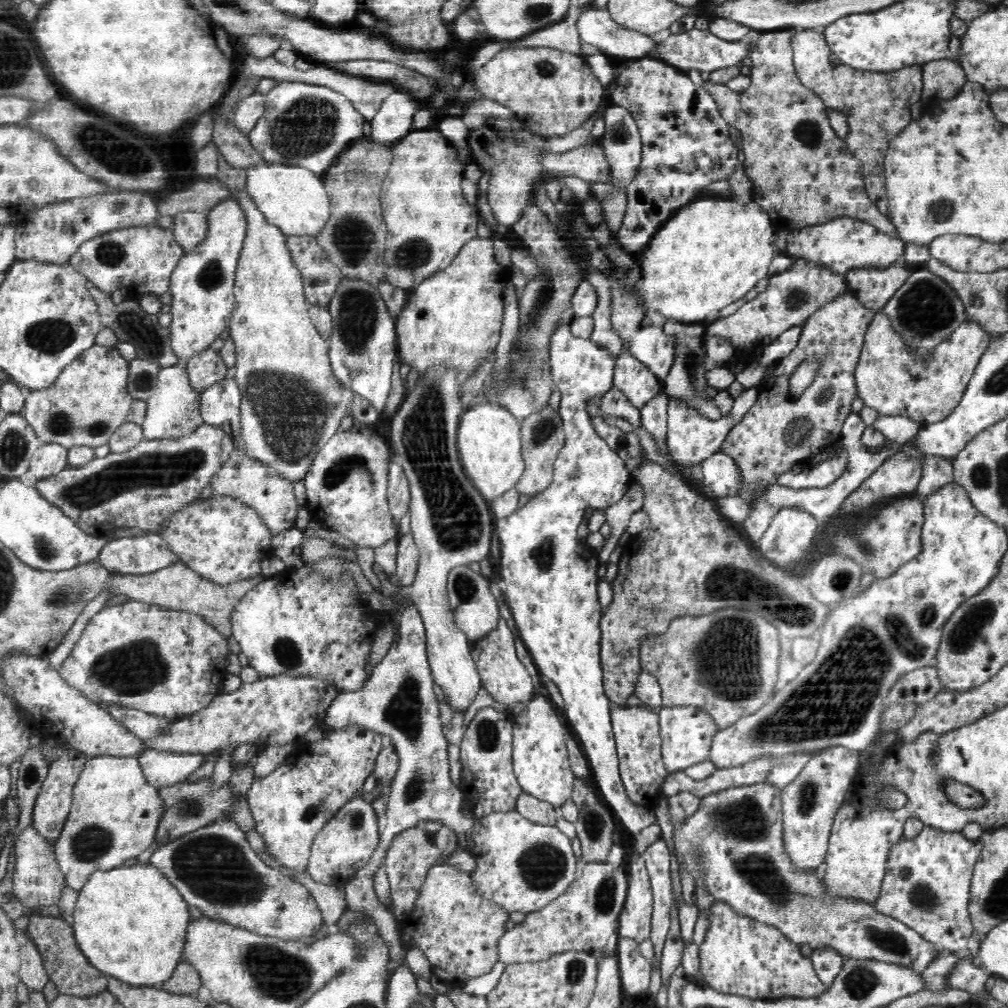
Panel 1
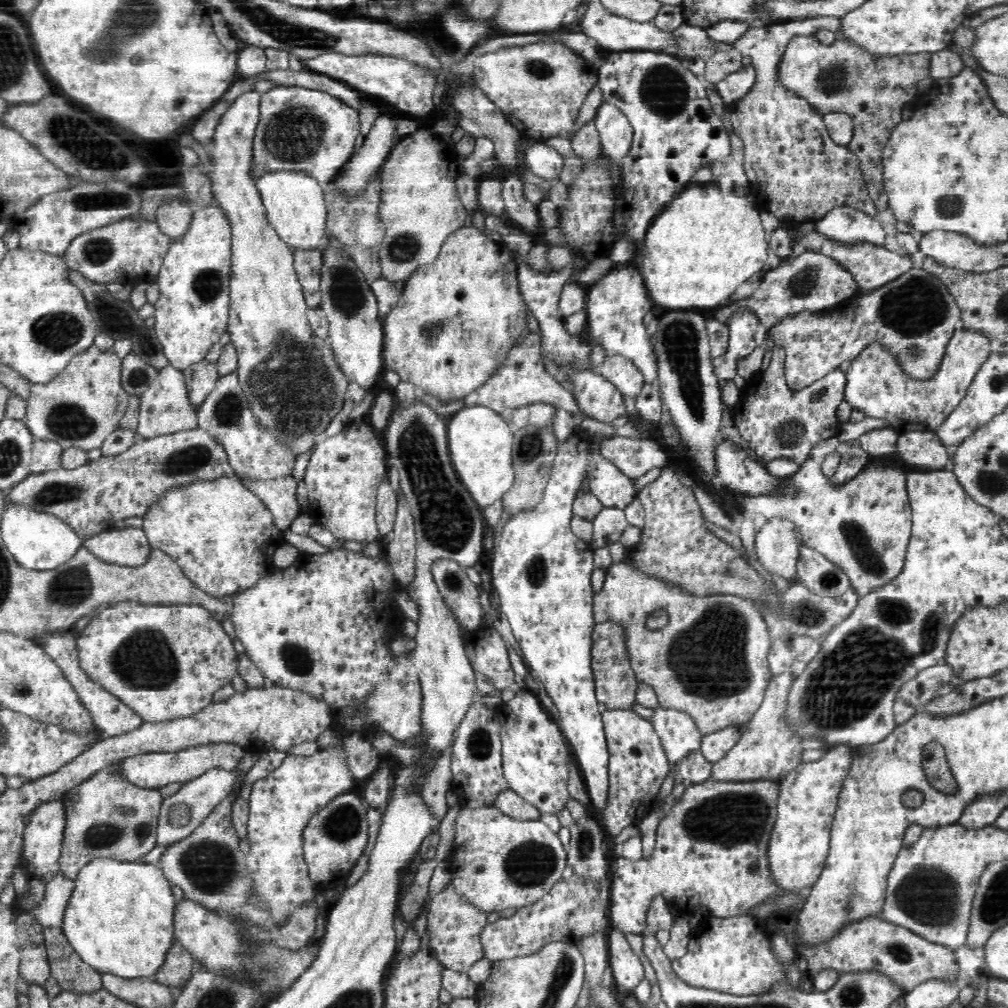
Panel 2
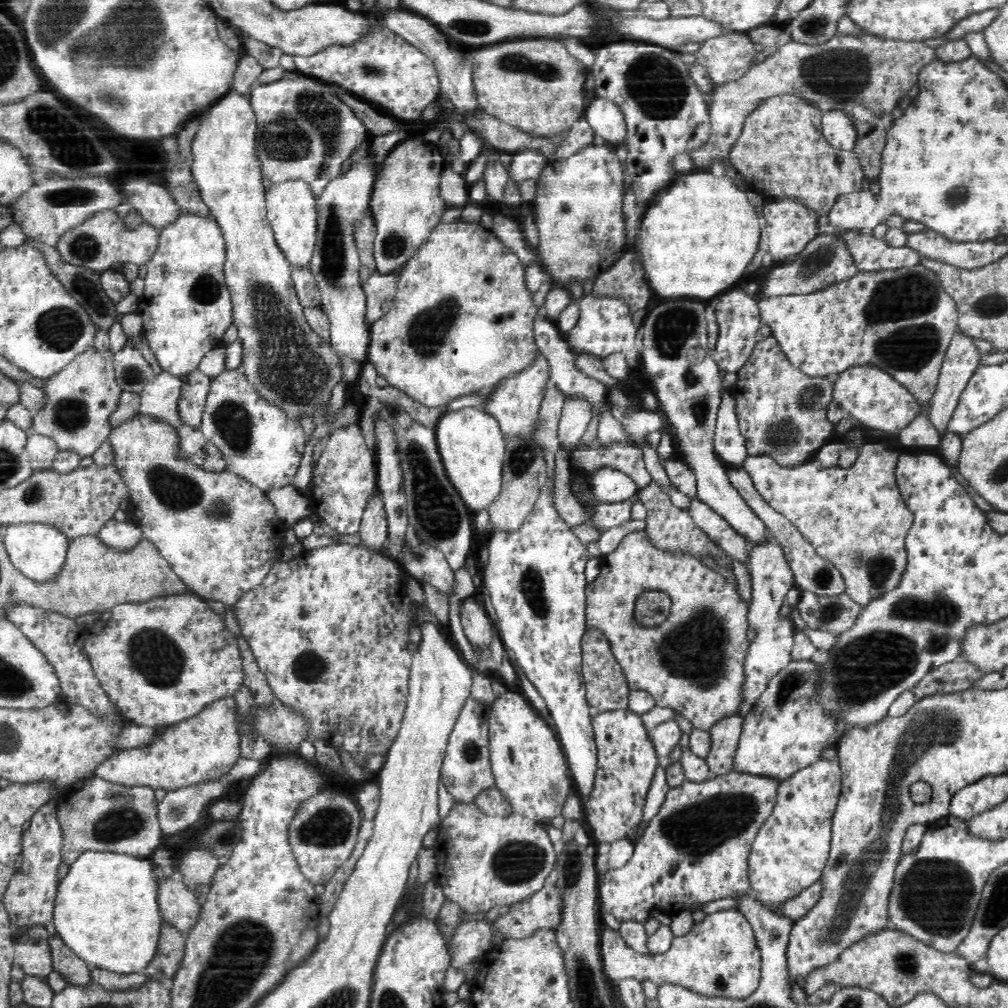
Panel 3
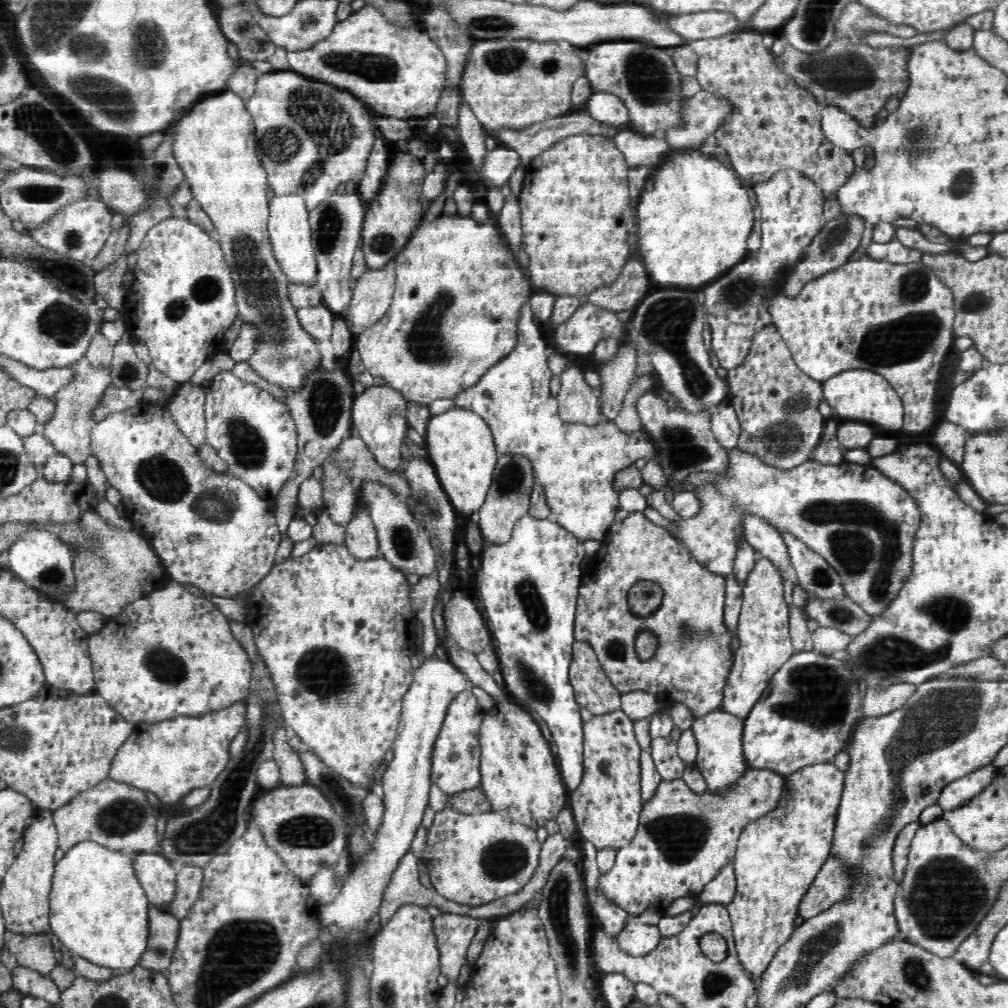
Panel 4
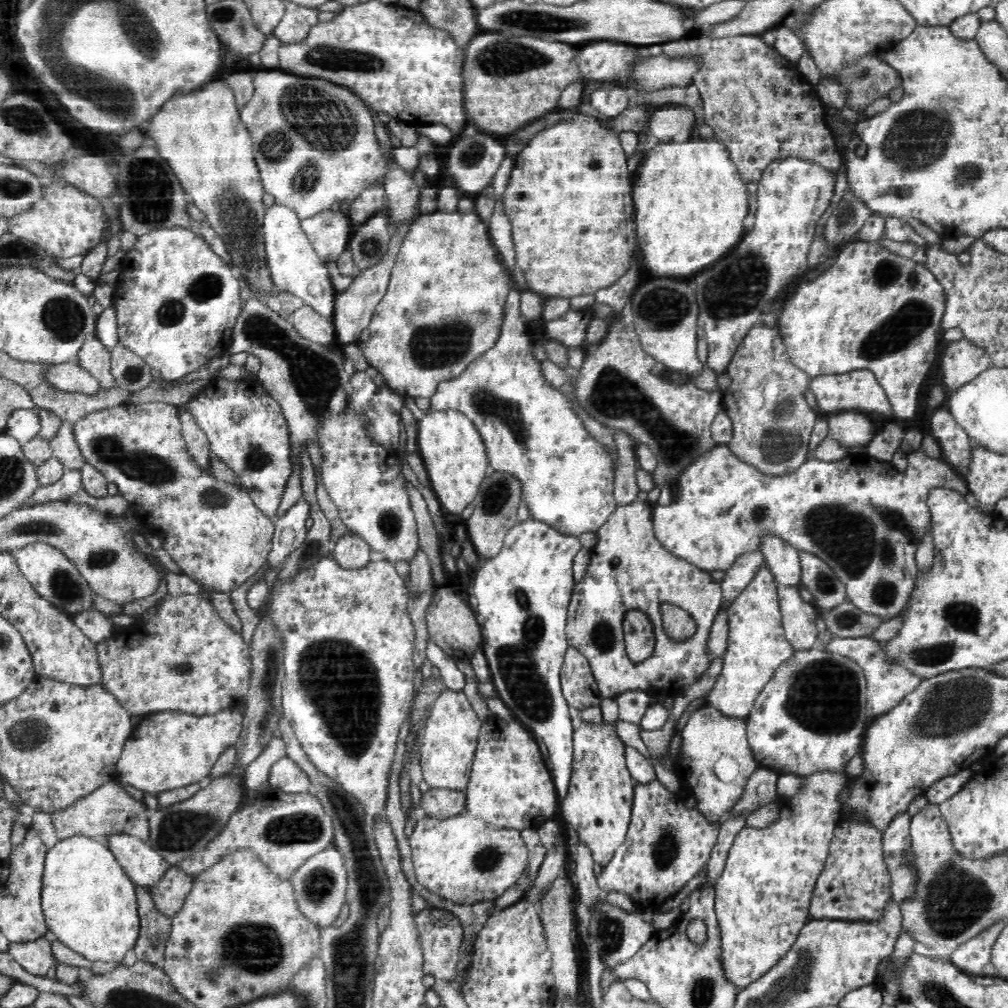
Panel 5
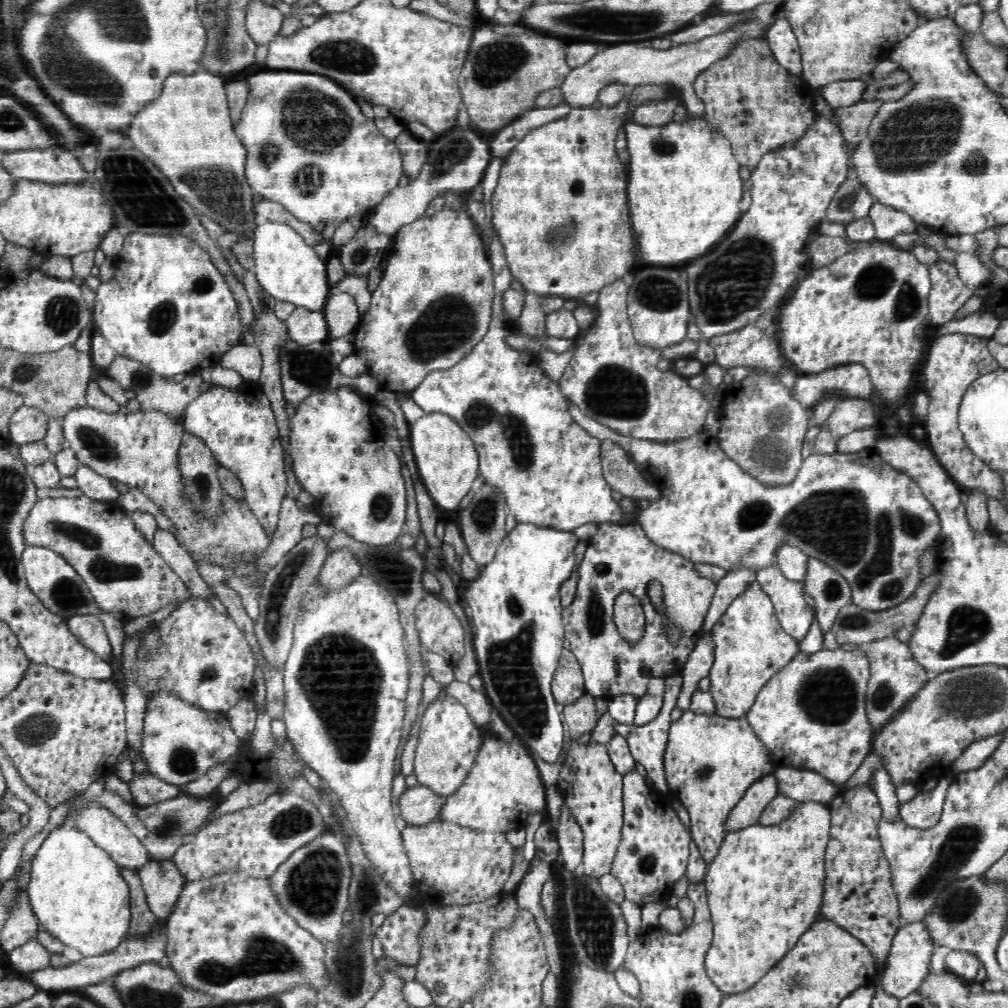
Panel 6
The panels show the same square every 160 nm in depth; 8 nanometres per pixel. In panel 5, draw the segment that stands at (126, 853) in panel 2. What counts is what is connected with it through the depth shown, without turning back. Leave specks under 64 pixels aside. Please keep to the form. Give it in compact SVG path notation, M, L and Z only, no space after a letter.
M115 779L99 786L85 797L79 798L74 804L51 813L51 819L60 841L76 835L106 839L122 836L122 834L136 837L140 841L148 841L152 813L153 810L148 809L142 800L136 801L130 797Z

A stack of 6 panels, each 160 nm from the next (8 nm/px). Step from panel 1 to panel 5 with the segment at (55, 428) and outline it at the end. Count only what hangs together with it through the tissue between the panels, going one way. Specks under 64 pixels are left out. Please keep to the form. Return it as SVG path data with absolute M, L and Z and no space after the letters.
M65 419L60 424L58 431L52 435L51 448L53 457L62 462L65 469L80 470L87 464L82 457L81 448L78 447L74 426Z

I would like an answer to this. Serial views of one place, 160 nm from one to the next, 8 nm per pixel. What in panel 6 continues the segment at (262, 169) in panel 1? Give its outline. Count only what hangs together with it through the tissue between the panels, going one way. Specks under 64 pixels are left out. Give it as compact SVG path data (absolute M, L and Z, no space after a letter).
M264 221L254 234L253 257L255 275L262 288L277 300L284 300L312 311L322 311L326 301L333 293L327 268L316 254L314 248L293 227L279 223Z

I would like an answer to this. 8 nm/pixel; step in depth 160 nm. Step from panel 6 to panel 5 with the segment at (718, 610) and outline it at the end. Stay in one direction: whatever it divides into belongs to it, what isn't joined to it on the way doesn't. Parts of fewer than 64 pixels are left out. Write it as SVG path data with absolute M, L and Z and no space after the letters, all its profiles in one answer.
M760 550L739 556L738 560L726 571L725 578L720 582L723 600L721 609L727 609L731 605L731 602L754 579L759 567L765 564L765 558Z

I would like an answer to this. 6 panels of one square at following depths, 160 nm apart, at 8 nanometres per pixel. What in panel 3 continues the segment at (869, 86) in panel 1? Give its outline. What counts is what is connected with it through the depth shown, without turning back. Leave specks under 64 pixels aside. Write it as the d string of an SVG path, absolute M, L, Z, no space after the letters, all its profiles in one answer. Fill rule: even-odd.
M837 35L829 42L810 46L808 43L791 41L782 45L774 54L768 56L763 62L752 65L750 70L738 80L714 87L710 95L709 118L712 121L713 134L710 142L702 149L696 150L691 155L694 168L708 170L715 162L723 162L726 158L729 161L729 152L738 136L742 132L745 118L754 111L762 100L767 100L777 95L788 94L802 98L818 111L825 113L830 110L845 112L855 123L857 140L854 152L863 168L865 178L869 182L878 181L881 171L881 158L886 142L886 135L895 119L891 111L898 106L900 98L908 94L908 90L917 83L921 70L933 61L936 57L936 49L922 42L896 42L880 41L870 35L854 37L851 35ZM862 105L872 111L870 120L863 122L856 119L852 112L856 106Z

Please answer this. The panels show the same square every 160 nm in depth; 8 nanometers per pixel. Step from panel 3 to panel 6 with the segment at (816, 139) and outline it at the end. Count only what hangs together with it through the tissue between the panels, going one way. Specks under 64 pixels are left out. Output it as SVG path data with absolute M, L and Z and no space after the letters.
M744 38L737 42L718 62L698 74L693 82L697 98L705 106L705 119L731 142L739 166L754 169L766 153L774 152L794 141L800 140L816 124L816 89L802 75L793 74L777 62L773 51L764 38Z

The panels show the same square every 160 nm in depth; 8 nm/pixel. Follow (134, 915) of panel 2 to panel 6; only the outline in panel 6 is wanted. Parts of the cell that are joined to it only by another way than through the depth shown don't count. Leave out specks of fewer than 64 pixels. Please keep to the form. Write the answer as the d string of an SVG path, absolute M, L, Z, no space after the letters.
M64 822L48 834L32 860L32 880L26 888L33 913L47 931L64 945L80 952L83 957L112 953L122 944L130 928L129 886L121 875L120 865L97 843L76 826Z

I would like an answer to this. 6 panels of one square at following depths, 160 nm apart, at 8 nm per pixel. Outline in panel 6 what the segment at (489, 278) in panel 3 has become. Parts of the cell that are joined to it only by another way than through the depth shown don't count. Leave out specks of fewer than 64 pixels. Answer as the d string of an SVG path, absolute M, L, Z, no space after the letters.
M464 208L458 210L442 209L432 216L422 216L409 225L404 225L392 237L392 249L386 257L387 264L383 268L383 275L374 292L371 292L370 307L364 313L355 331L354 354L358 355L366 363L370 376L377 380L380 394L391 395L408 394L412 392L424 377L432 370L446 370L458 364L472 348L484 338L488 332L490 315L492 312L492 300L494 300L494 287L492 277L492 266L490 265L487 241L483 239L481 231L477 228L477 223Z

